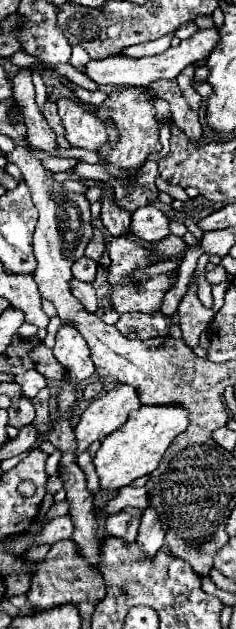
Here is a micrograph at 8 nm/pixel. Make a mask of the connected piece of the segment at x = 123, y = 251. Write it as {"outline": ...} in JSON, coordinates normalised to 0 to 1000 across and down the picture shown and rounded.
{"outline":[[[403,350],[394,353],[394,362],[419,362],[428,369],[445,369],[445,382],[462,382],[462,404],[470,404],[470,423],[462,423],[462,439],[453,439],[453,448],[470,455],[462,461],[462,483],[487,496],[504,499],[530,499],[530,496],[606,496],[606,499],[657,499],[682,493],[682,480],[691,480],[691,471],[708,461],[733,458],[733,432],[699,432],[699,436],[674,436],[657,442],[614,442],[614,445],[564,445],[564,432],[572,429],[614,429],[631,426],[640,417],[631,413],[631,404],[648,401],[648,391],[623,388],[623,385],[555,385],[547,378],[470,378],[453,372],[453,366],[436,362],[428,350]]]}

